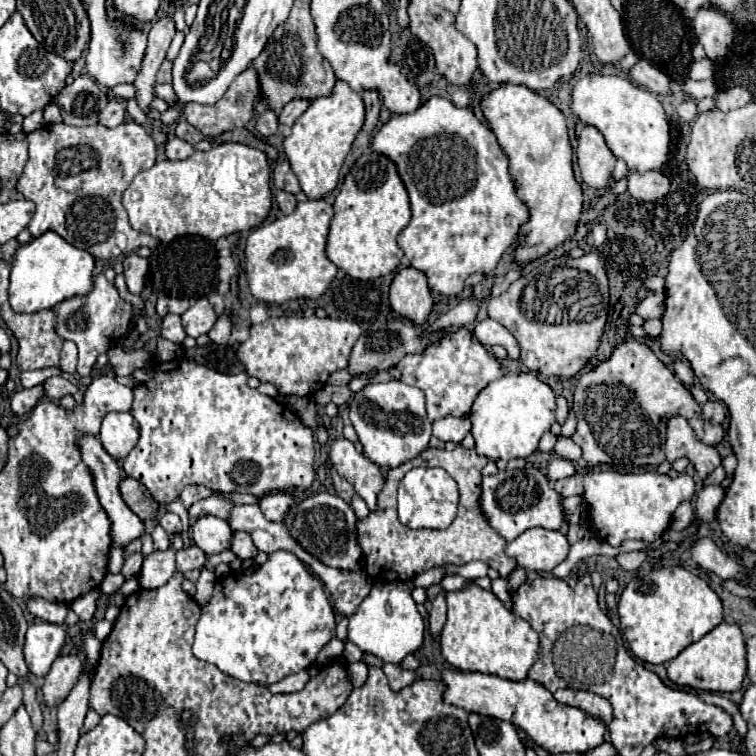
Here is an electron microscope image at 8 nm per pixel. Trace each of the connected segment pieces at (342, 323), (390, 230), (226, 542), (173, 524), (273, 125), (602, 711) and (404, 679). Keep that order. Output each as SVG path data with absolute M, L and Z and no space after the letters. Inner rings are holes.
M267 318L265 322L251 326L251 336L239 346L237 356L245 364L245 372L249 376L275 384L281 396L307 396L309 392L323 388L333 372L347 366L351 348L361 334L363 330L359 324L337 318Z
M373 150L363 152L345 176L333 208L335 216L327 238L327 258L357 280L371 280L395 272L403 258L403 250L395 238L411 220L409 196L395 162Z
M201 516L193 524L193 542L203 548L207 556L219 554L231 546L233 530L227 524L227 520L221 520L217 516Z
M165 512L161 518L159 518L159 524L161 528L167 532L167 534L179 534L181 532L181 520L177 514L173 512Z
M265 110L259 118L257 118L257 130L261 136L271 136L275 134L279 128L279 120L277 120L277 112L275 110Z
M561 688L555 694L555 700L561 704L569 704L575 708L581 708L587 714L599 716L605 724L611 720L611 702L607 698L601 698L587 690L573 690L573 688Z
M387 663L382 666L390 688L398 692L415 680L415 670L403 670L400 664Z

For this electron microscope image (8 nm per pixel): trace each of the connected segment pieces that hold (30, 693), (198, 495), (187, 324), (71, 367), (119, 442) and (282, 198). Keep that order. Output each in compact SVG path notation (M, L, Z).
M25 682L25 686L23 686L23 704L25 704L25 708L27 708L29 716L31 716L33 728L41 730L41 726L43 726L43 714L41 714L41 708L39 708L37 700L35 700L35 688L29 682Z
M193 484L193 486L185 486L183 492L181 492L181 502L189 508L195 500L209 498L211 494L215 494L215 492L213 492L211 488L205 488L205 486L197 486L197 484Z
M199 298L189 310L185 310L181 314L181 318L183 318L183 328L185 328L187 336L197 338L201 334L207 334L213 328L217 314L211 308L211 304L207 302L207 298Z
M65 340L61 348L61 370L67 374L75 374L75 366L77 366L77 346L71 340Z
M109 412L103 418L99 440L115 460L123 460L139 442L139 424L129 412Z
M279 190L279 192L275 194L275 200L277 200L277 206L279 206L279 210L281 210L283 214L291 214L291 212L295 210L295 206L297 206L295 196L289 194L289 192L283 192L283 190Z

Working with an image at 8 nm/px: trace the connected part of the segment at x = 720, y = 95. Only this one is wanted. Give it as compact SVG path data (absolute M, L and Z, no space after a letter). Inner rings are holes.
M733 86L733 88L723 90L723 92L719 90L713 98L717 102L715 110L733 110L733 108L741 108L747 102L751 102L751 94L741 86Z

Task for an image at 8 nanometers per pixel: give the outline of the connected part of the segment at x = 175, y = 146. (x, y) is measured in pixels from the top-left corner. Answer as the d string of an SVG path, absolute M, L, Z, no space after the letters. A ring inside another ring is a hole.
M171 138L171 140L165 144L165 154L167 154L169 160L185 160L185 158L189 158L193 152L195 152L195 148L193 148L189 142L181 140L181 138Z

